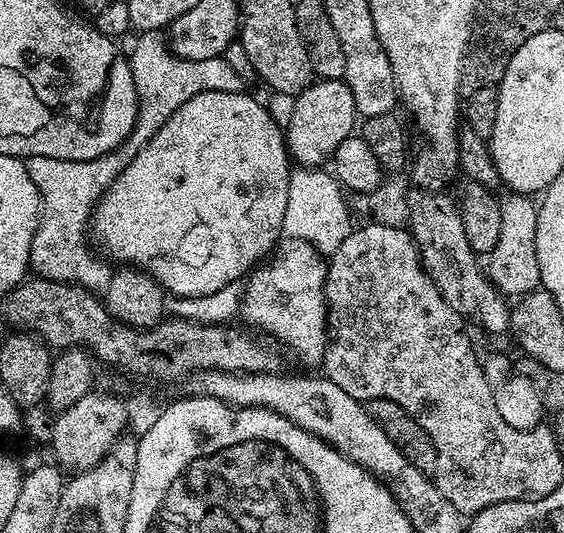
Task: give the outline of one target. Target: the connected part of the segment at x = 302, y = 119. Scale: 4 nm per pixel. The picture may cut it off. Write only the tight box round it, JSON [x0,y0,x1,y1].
[285,79,357,168]

